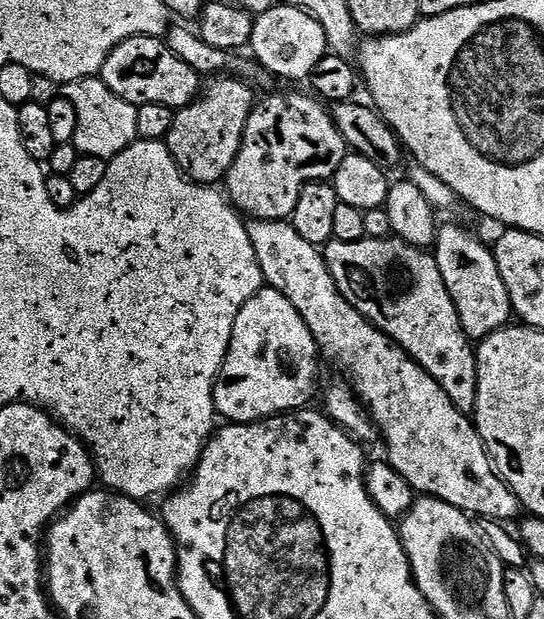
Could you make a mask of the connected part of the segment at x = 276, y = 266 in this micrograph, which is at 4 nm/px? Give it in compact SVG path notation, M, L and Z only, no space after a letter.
M251 220L246 223L246 228L263 273L264 283L277 293L284 294L289 304L297 308L309 332L313 332L320 355L326 361L328 358L333 365L340 366L351 377L350 389L355 391L366 413L371 415L371 421L375 423L381 438L387 441L386 461L390 462L397 472L401 472L401 476L405 476L416 495L439 498L445 504L463 510L476 519L481 518L479 520L494 520L500 524L507 524L510 518L518 519L521 507L517 496L499 477L499 471L495 469L495 463L487 454L474 421L455 407L453 400L449 400L449 396L441 388L441 384L437 384L437 380L433 380L433 376L429 376L425 368L421 368L400 346L347 303L329 272L320 247L309 244L309 240L299 235L287 220Z

